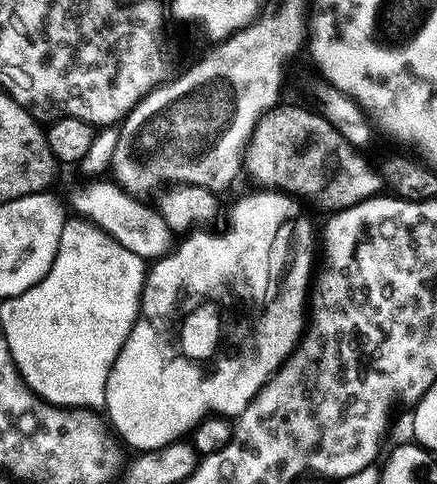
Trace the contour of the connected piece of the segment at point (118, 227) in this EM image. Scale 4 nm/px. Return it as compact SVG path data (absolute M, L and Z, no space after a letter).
M93 180L73 196L73 206L80 217L95 223L129 252L151 262L164 257L172 249L175 234L156 207L149 207L138 197L126 193L111 180Z

